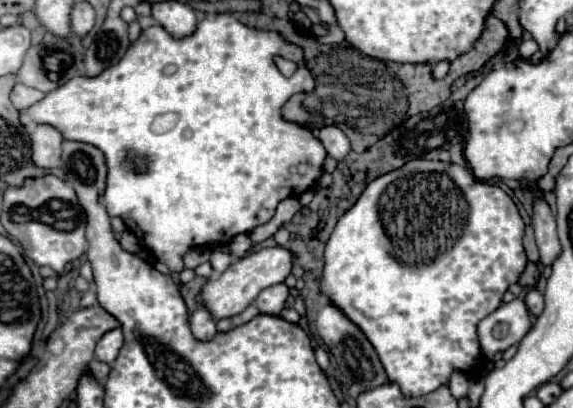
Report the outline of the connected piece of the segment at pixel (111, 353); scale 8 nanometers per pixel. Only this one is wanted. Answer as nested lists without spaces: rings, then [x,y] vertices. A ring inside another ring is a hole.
[[[116,327],[116,329],[102,335],[102,339],[96,343],[94,355],[96,355],[98,361],[112,363],[118,355],[120,347],[122,347],[122,331],[120,331],[120,327]]]

